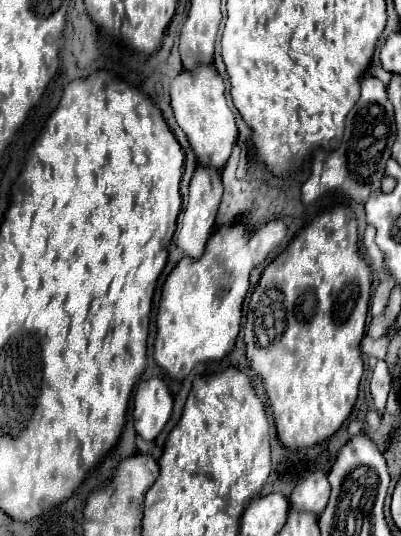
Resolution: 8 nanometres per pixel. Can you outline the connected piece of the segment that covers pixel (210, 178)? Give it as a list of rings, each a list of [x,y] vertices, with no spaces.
[[[198,166],[192,180],[190,180],[190,194],[188,194],[188,206],[184,212],[184,220],[182,220],[182,228],[178,232],[178,248],[190,256],[190,258],[200,258],[200,254],[204,252],[204,244],[210,238],[212,230],[214,230],[214,222],[216,222],[216,212],[220,206],[220,198],[222,198],[222,180],[220,180],[220,170],[210,168],[210,166]]]

